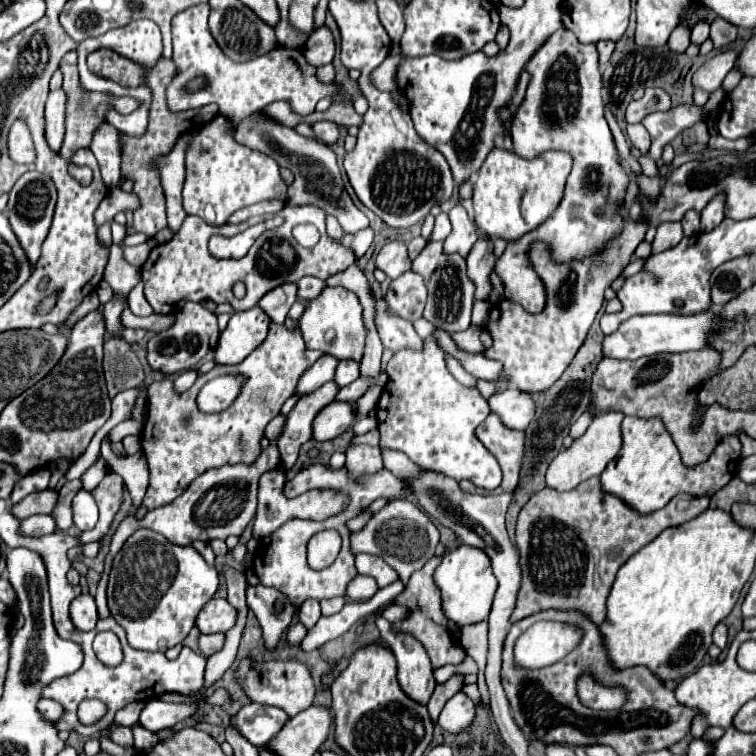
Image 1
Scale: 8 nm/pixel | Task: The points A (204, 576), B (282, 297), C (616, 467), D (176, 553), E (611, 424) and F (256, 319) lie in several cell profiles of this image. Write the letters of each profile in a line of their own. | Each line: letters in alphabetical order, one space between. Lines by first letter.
A D
B
C
E
F

